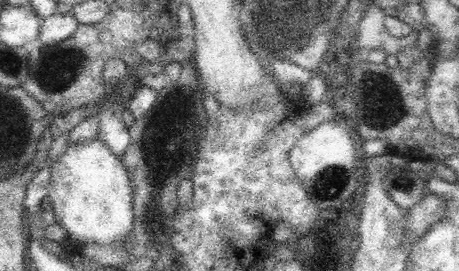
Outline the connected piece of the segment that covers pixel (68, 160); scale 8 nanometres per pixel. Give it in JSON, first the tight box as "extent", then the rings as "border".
{"extent":[46,139,135,245],"border":[[[93,139],[89,143],[77,143],[68,147],[55,163],[50,163],[51,177],[46,197],[48,197],[56,224],[62,227],[69,239],[77,239],[83,245],[119,245],[123,243],[135,221],[133,211],[133,188],[127,168],[104,143]]]}

